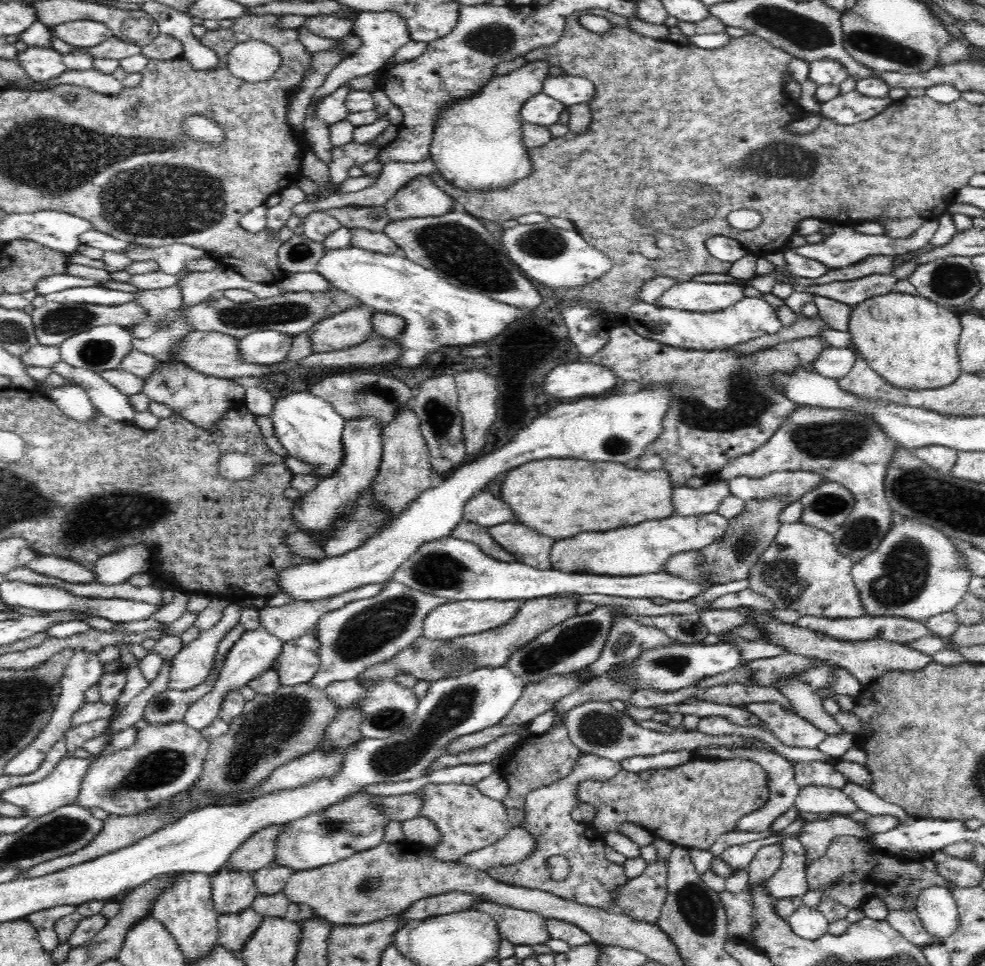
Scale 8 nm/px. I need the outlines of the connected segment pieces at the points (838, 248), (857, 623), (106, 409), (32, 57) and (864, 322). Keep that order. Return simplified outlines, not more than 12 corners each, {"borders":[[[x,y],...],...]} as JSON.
{"borders":[[[925,219],[911,237],[863,234],[831,222],[833,233],[794,253],[828,270],[868,256],[893,256],[926,246],[937,231]],[[801,616],[796,626],[836,640],[911,643],[925,621],[899,616]],[[62,360],[51,372],[84,388],[97,411],[132,422],[130,397],[97,372]],[[28,46],[18,65],[40,82],[67,69],[54,48]],[[891,291],[853,306],[855,350],[888,384],[961,372],[959,313]]]}

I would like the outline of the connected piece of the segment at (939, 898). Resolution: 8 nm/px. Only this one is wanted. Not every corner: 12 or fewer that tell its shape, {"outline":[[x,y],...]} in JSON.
{"outline":[[922,889],[920,921],[943,944],[959,924],[952,889]]}

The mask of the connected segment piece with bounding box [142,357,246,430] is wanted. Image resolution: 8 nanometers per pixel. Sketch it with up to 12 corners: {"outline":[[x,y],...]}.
{"outline":[[161,358],[142,394],[207,430],[245,404],[234,379]]}

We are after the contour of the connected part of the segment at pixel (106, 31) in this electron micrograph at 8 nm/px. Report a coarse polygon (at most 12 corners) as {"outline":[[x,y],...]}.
{"outline":[[100,21],[51,27],[72,47],[93,47],[113,36]]}

